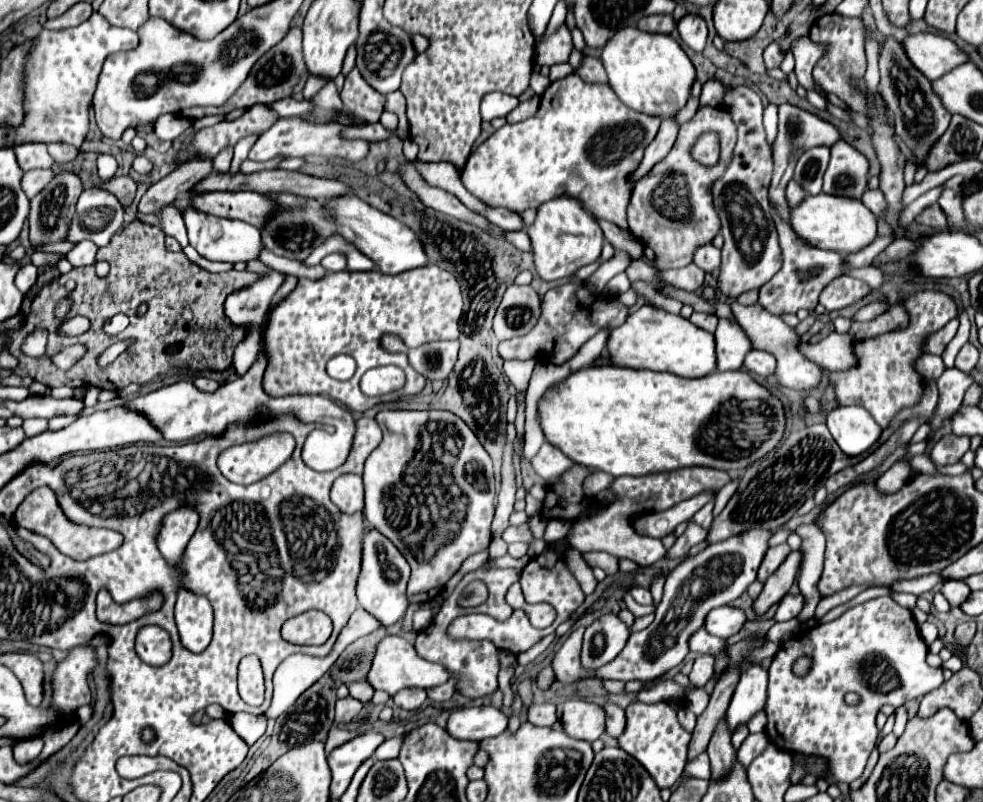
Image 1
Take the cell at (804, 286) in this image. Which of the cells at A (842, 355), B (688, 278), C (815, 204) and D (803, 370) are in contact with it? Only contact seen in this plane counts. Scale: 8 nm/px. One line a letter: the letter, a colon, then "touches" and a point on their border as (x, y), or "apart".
A: apart
B: apart
C: touches (826, 249)
D: touches (768, 310)

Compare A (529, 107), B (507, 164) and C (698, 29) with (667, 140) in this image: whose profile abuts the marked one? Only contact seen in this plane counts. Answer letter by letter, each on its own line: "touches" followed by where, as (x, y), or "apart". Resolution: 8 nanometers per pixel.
A: apart
B: touches (642, 155)
C: apart

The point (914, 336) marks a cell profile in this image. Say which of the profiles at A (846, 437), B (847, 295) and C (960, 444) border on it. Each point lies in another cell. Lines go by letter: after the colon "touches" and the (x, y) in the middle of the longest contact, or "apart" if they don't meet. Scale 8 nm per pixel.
A: touches (866, 410)
B: apart
C: apart

